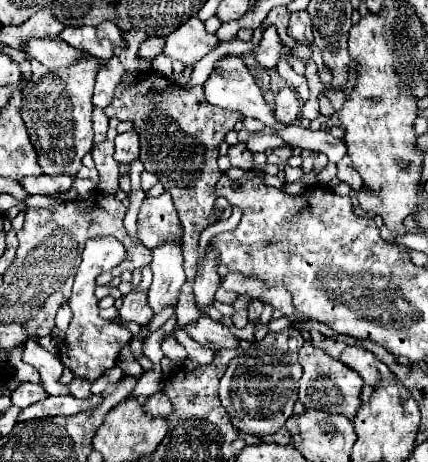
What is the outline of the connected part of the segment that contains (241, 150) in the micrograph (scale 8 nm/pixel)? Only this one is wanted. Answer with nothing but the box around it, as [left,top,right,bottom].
[229,141,255,171]

